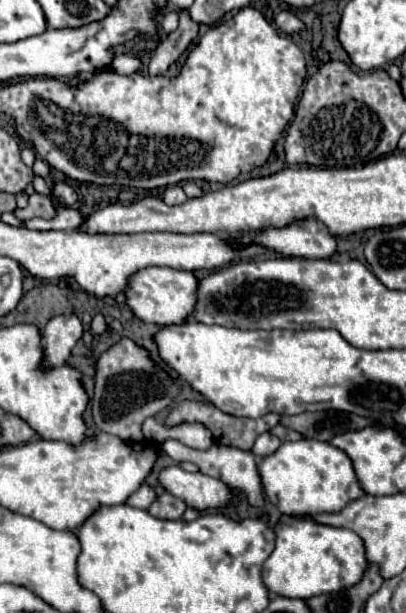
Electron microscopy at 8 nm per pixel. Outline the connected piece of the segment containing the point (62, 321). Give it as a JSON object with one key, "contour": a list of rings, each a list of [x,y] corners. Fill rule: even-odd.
{"contour":[[[57,315],[41,331],[45,345],[45,363],[59,365],[65,363],[71,355],[73,345],[83,335],[83,323],[77,315]]]}

